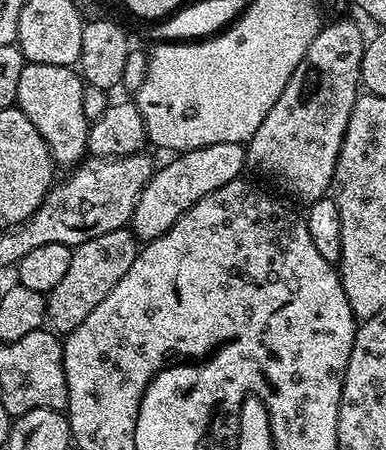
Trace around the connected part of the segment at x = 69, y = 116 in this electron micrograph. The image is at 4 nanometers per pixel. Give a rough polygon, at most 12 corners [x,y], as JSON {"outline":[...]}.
{"outline":[[27,62],[17,107],[59,167],[87,157],[87,83],[73,66]]}

